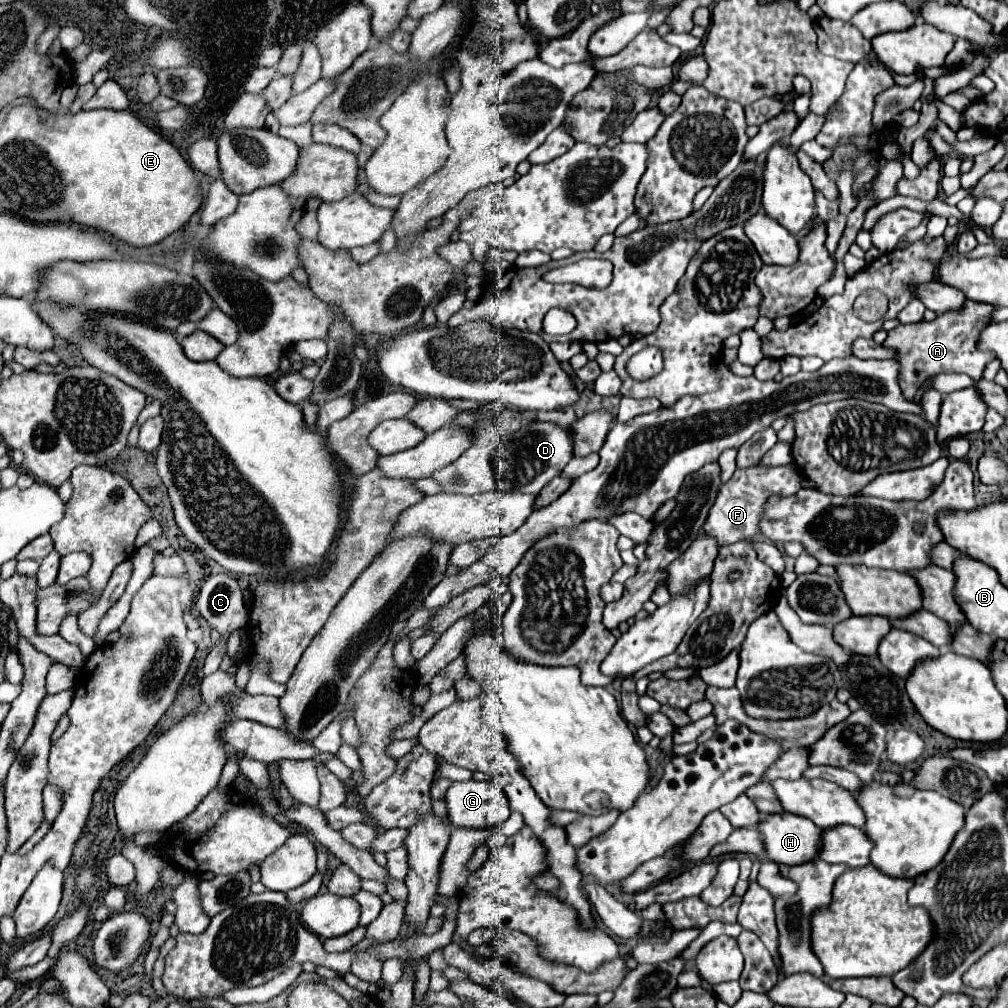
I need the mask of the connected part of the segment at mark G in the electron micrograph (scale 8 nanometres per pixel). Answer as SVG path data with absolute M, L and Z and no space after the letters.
M455 781L447 789L445 803L453 827L485 829L511 815L507 793L495 781Z

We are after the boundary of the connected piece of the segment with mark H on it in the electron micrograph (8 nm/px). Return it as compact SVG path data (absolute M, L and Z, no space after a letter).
M779 813L761 821L757 829L763 833L765 851L771 861L797 865L819 857L823 831L811 819Z

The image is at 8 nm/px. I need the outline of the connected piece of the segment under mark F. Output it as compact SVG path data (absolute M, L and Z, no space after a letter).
M783 465L777 469L737 469L733 479L719 489L717 501L709 511L705 521L705 535L717 539L717 545L731 545L741 539L753 539L761 535L759 521L763 519L763 507L771 495L789 497L801 489L801 473L793 465Z

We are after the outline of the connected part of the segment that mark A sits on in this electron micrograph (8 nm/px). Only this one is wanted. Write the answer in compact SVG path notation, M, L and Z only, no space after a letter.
M969 301L961 313L943 313L937 315L935 321L919 321L913 325L899 325L887 333L883 345L887 349L897 351L899 363L899 385L905 399L913 399L917 387L925 377L939 373L965 373L971 379L981 379L981 373L989 361L993 361L993 353L981 353L977 349L977 337L981 335L983 325L987 325L989 313L993 305Z

